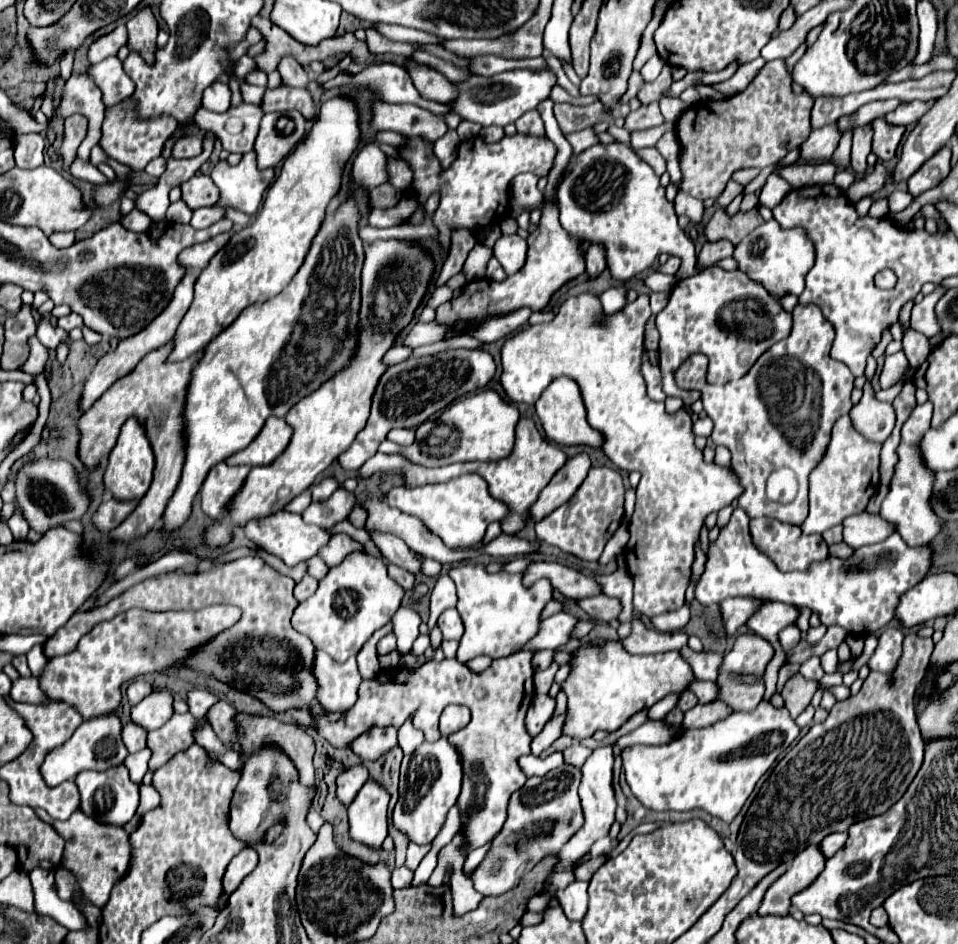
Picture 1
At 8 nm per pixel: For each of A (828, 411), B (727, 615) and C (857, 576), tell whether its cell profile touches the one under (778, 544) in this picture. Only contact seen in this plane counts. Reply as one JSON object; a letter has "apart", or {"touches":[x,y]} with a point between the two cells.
{"A":{"touches":[777,519]},"B":"apart","C":{"touches":[774,561]}}

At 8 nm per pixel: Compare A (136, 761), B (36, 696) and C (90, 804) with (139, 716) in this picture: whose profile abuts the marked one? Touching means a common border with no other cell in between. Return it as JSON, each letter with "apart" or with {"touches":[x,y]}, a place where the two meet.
{"A":"apart","B":"apart","C":"apart"}

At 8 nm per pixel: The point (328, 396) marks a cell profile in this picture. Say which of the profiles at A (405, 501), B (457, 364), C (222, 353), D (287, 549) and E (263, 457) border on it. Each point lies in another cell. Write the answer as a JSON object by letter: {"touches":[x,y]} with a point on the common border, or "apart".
{"A":"apart","B":{"touches":[368,417]},"C":{"touches":[354,355]},"D":{"touches":[261,518]},"E":{"touches":[284,449]}}

